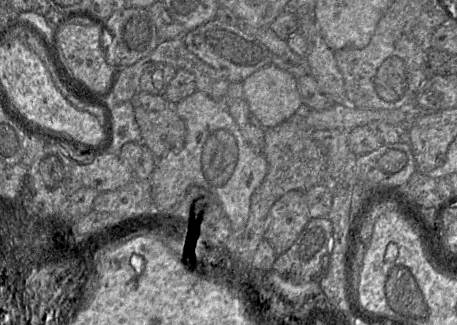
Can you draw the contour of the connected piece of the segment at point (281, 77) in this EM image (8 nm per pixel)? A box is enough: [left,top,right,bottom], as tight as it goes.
[242,64,304,129]

